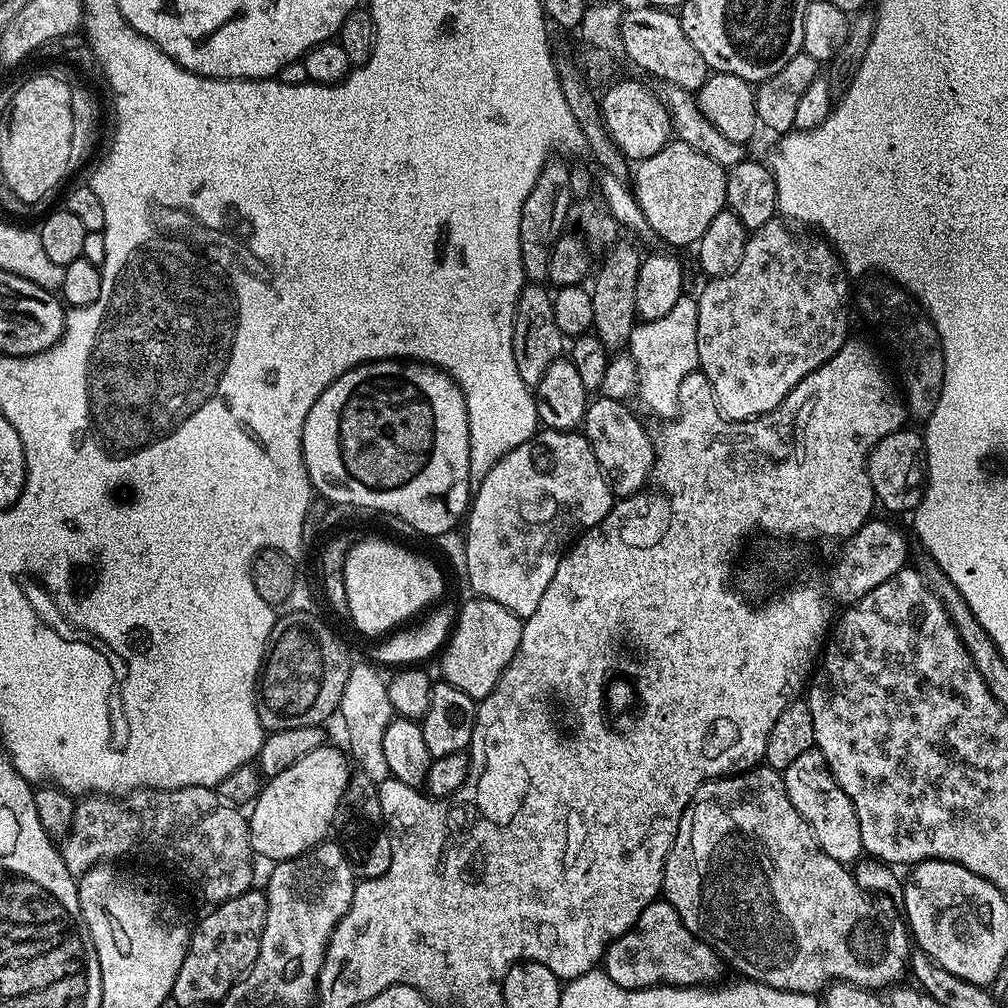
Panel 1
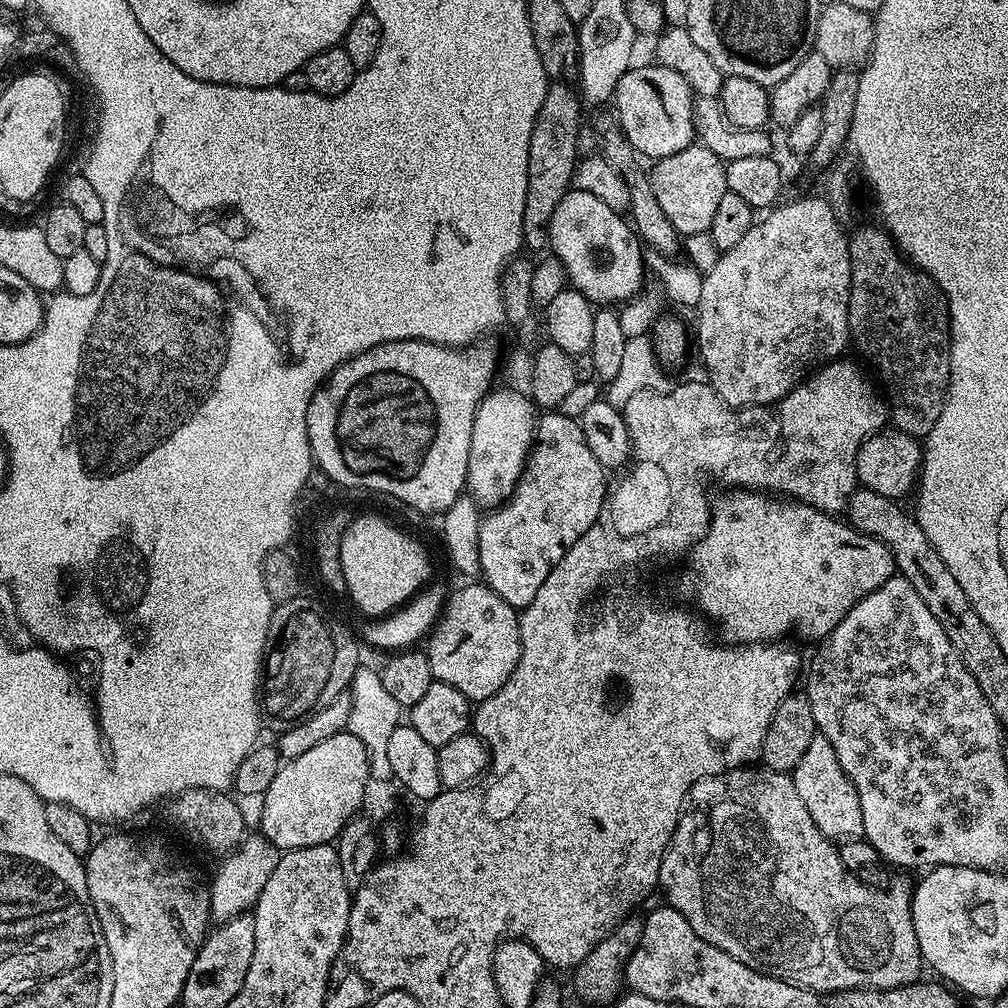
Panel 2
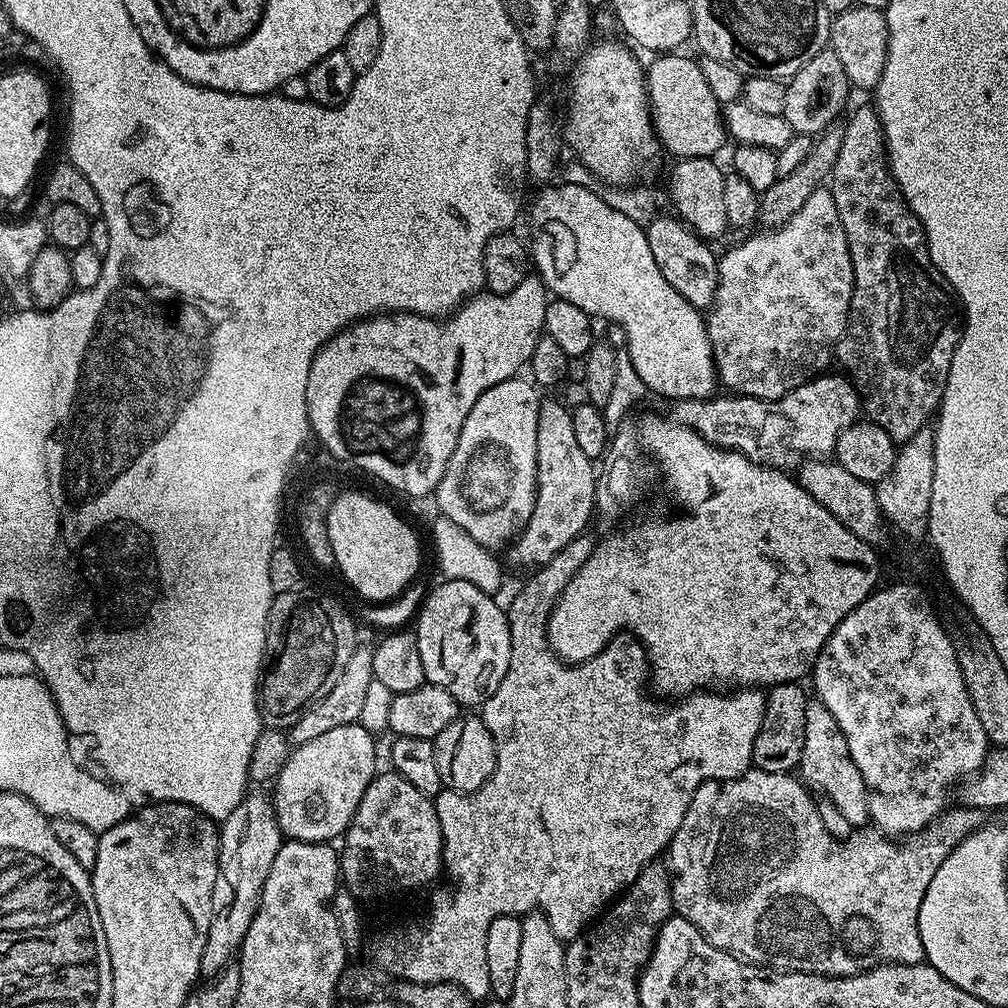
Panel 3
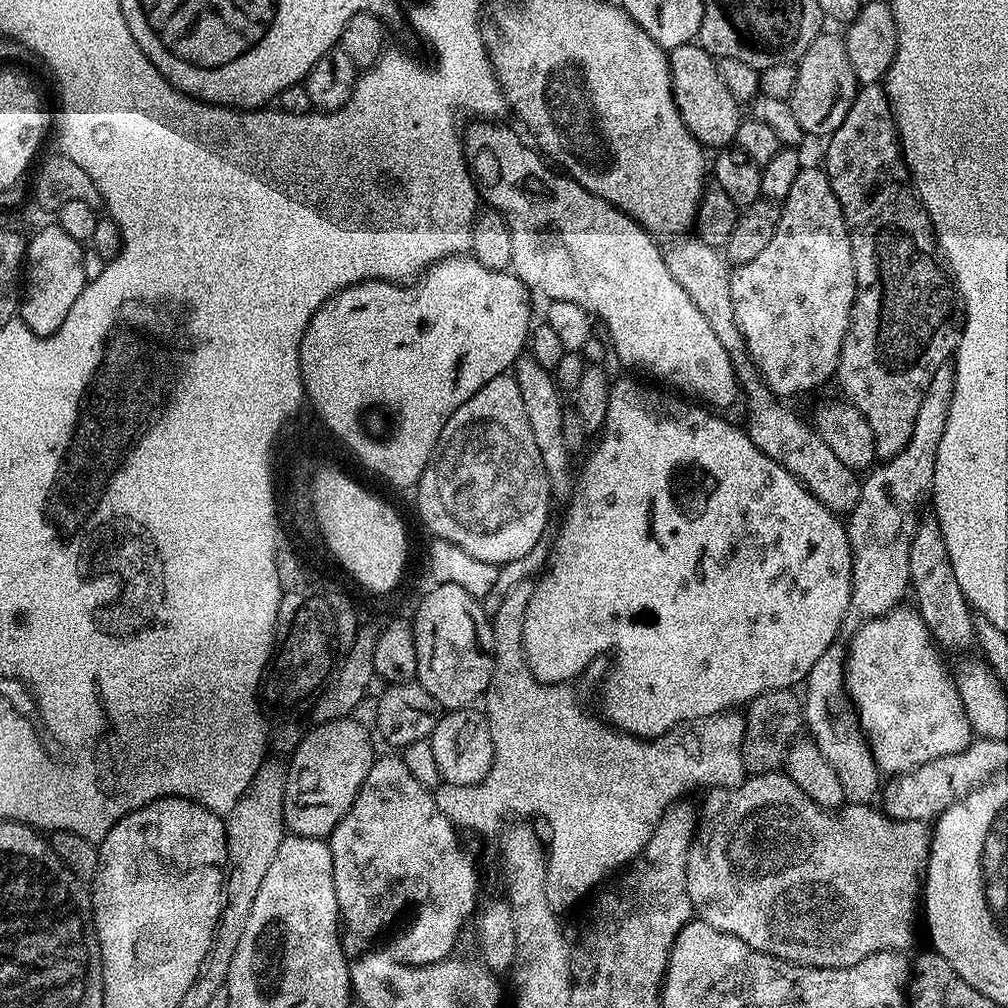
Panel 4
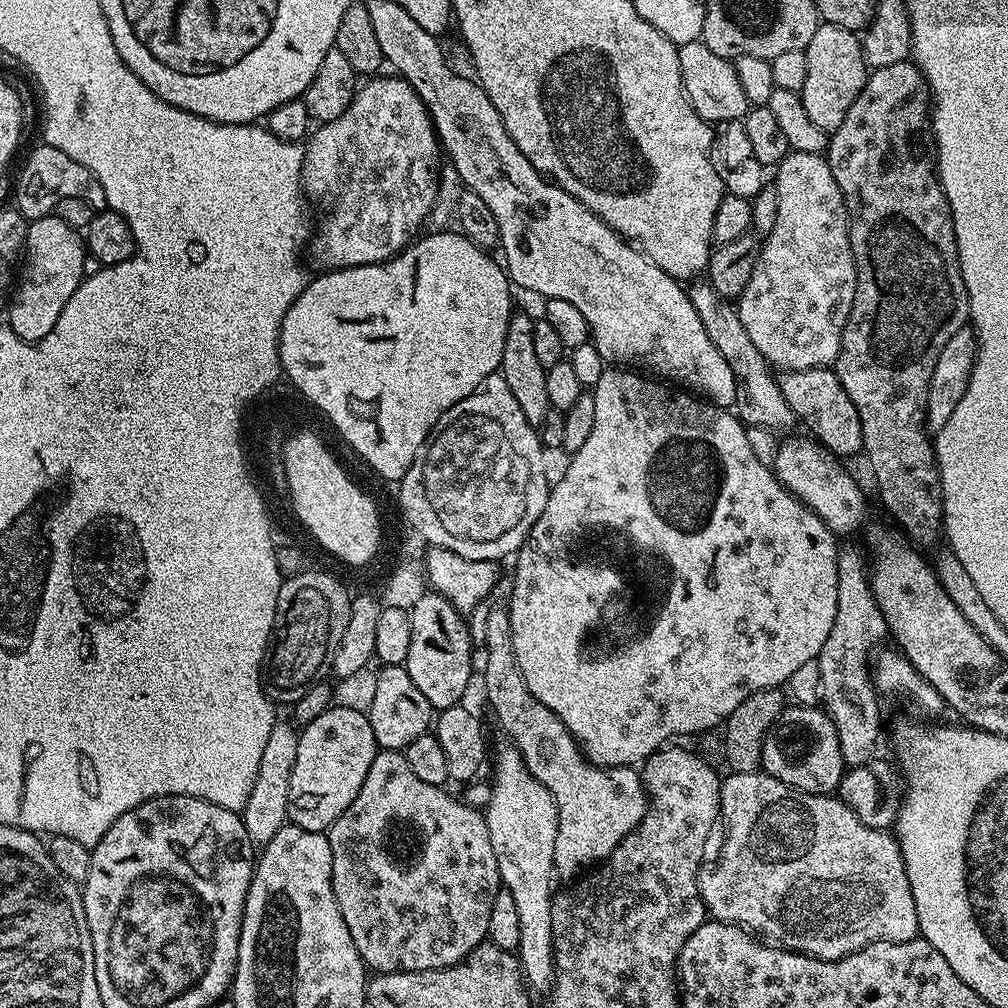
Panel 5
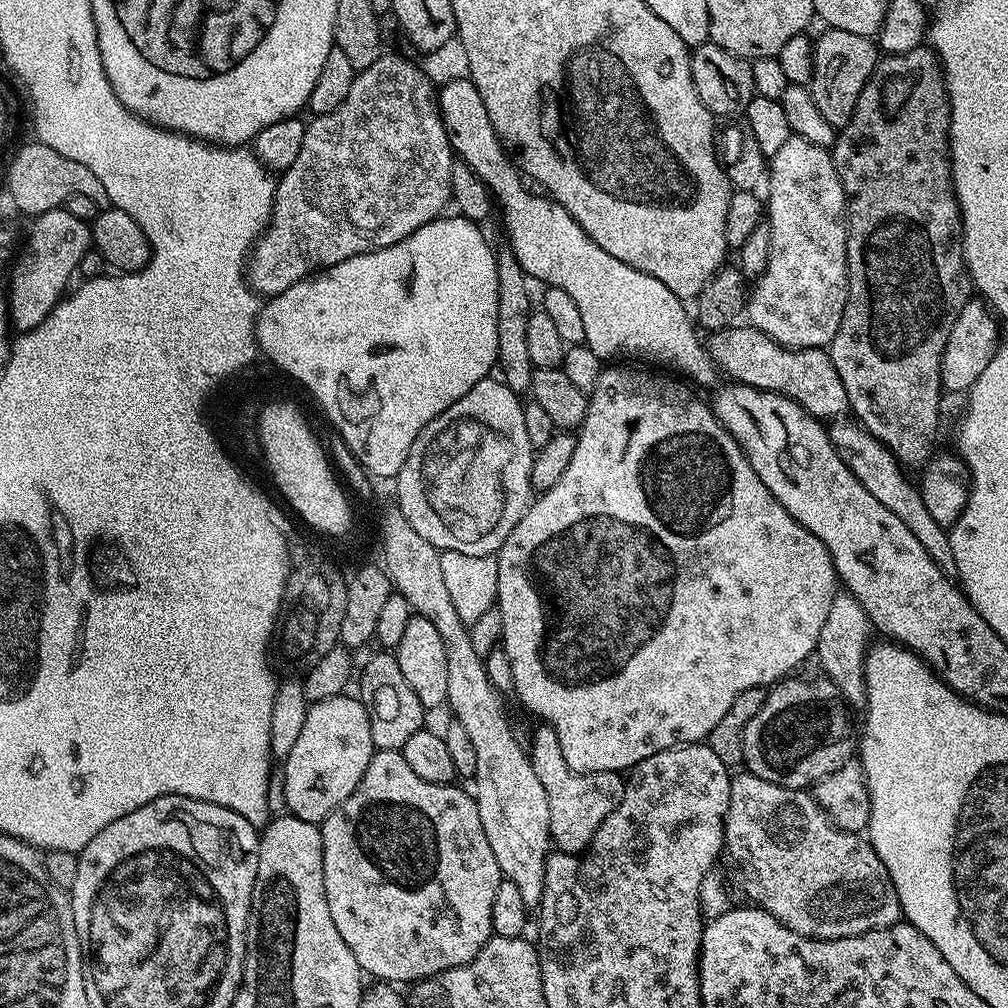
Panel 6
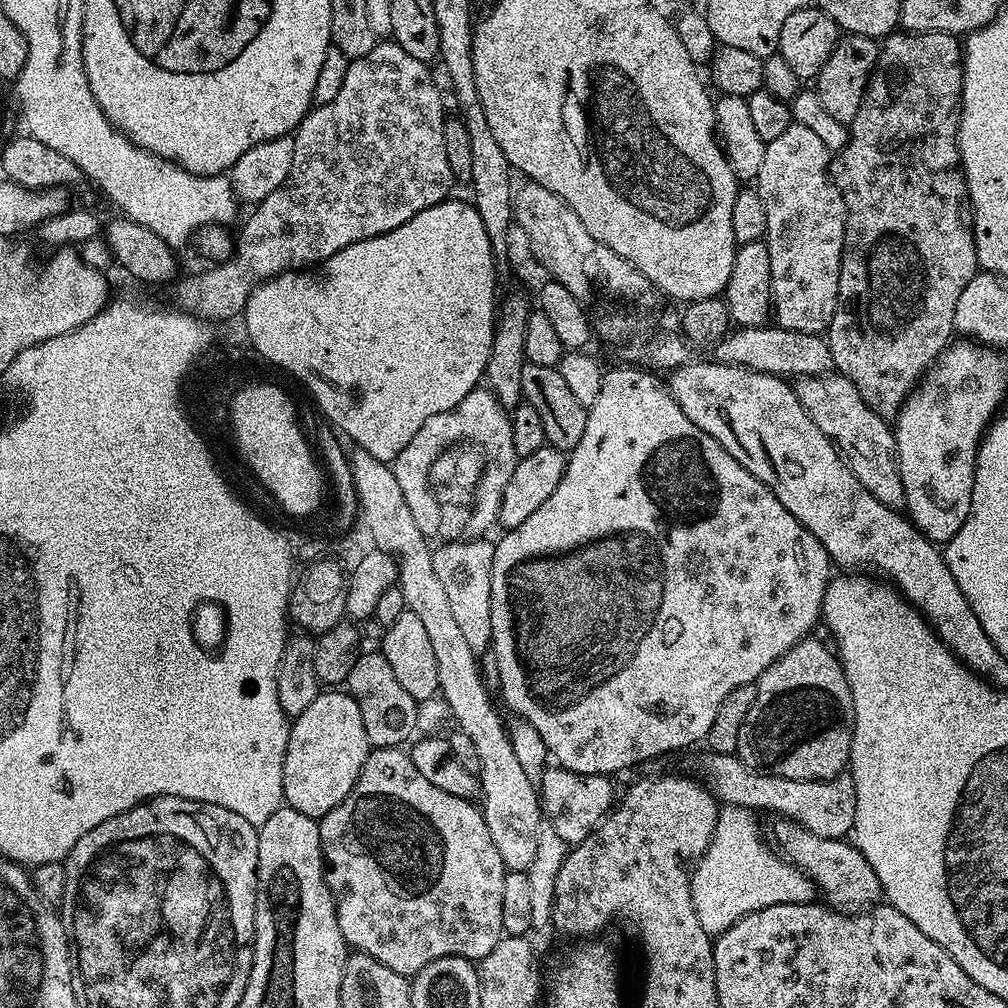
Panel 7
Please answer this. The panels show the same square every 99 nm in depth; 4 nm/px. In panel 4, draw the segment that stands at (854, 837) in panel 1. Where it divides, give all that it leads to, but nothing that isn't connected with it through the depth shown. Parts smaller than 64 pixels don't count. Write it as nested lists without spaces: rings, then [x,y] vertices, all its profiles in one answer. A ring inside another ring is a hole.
[[[834,643],[824,651],[822,658],[818,658],[818,662],[814,662],[806,681],[808,689],[802,692],[802,720],[806,732],[808,728],[807,735],[818,746],[822,758],[834,768],[834,774],[838,774],[845,797],[853,804],[868,804],[871,796],[878,792],[878,769],[844,690],[845,655],[845,649]]]

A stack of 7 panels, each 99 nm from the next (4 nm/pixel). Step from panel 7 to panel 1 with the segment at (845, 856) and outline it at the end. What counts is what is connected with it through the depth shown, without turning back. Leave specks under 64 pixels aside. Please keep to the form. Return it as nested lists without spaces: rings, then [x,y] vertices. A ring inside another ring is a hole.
[[[757,766],[748,769],[747,772],[738,772],[721,776],[714,780],[706,780],[700,785],[700,789],[692,796],[692,802],[684,812],[682,822],[678,826],[678,834],[674,838],[674,846],[664,863],[664,887],[663,899],[667,900],[674,910],[682,918],[682,922],[702,942],[706,942],[720,955],[721,961],[741,972],[743,979],[748,982],[765,984],[771,988],[781,988],[787,992],[806,992],[809,994],[819,993],[833,982],[845,984],[857,984],[859,988],[869,990],[887,989],[895,985],[910,968],[910,932],[903,923],[896,922],[891,925],[889,932],[883,932],[875,924],[872,905],[862,894],[862,890],[856,884],[851,871],[845,865],[838,863],[830,854],[818,846],[814,838],[814,830],[794,810],[790,798],[784,789],[784,777],[777,769],[767,766]]]

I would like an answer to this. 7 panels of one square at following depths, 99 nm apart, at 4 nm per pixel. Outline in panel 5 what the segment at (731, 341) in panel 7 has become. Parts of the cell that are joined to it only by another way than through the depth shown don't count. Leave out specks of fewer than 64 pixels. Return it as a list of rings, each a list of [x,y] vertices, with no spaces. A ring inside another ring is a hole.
[[[831,367],[781,371],[778,383],[782,398],[786,398],[790,410],[794,410],[797,421],[809,428],[807,431],[820,447],[828,449],[837,458],[852,456],[863,449],[862,418],[858,418],[858,410],[854,402],[850,402],[850,394],[846,394],[842,382]]]

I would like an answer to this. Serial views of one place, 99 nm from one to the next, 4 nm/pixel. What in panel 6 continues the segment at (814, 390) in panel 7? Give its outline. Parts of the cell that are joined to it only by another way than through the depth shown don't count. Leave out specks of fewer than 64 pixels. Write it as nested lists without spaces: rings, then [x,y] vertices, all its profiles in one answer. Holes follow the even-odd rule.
[[[852,418],[837,419],[831,425],[830,435],[842,462],[854,473],[858,482],[862,482],[862,486],[866,486],[866,490],[870,490],[870,494],[874,494],[874,498],[878,498],[878,502],[882,502],[882,506],[886,506],[886,510],[890,510],[890,514],[898,514],[898,518],[902,518],[902,522],[906,522],[906,530],[910,530],[910,534],[914,534],[914,538],[918,538],[918,542],[922,542],[922,546],[926,546],[926,554],[930,554],[930,558],[934,558],[936,565],[947,576],[955,577],[954,550],[948,541],[945,525],[934,522],[930,510],[926,510],[926,502],[922,502],[917,485],[911,484],[904,477],[905,469],[897,460],[896,455]]]

